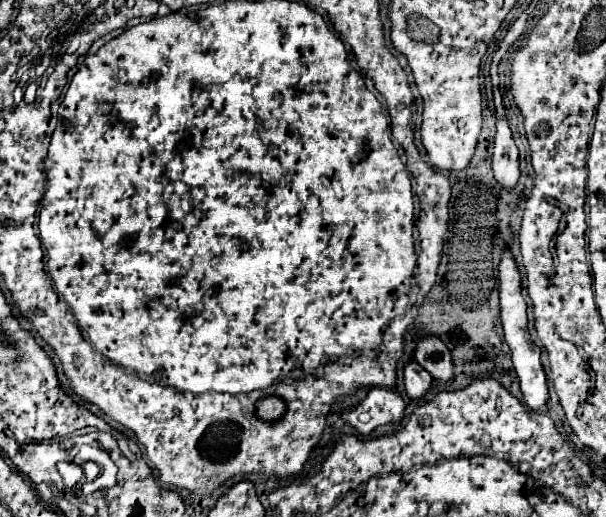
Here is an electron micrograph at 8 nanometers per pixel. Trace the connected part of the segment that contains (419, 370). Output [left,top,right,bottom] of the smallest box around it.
[405,361,433,399]

